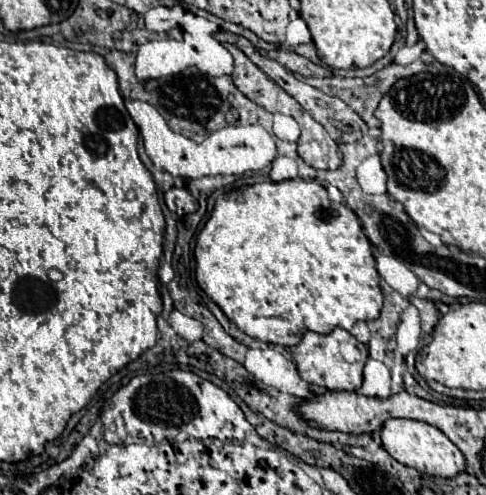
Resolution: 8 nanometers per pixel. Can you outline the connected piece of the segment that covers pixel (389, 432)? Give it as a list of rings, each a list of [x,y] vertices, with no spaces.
[[[387,419],[383,425],[383,431],[381,431],[381,441],[383,441],[383,449],[393,459],[397,459],[399,463],[413,467],[421,473],[451,479],[465,471],[463,453],[447,439],[447,435],[443,431],[439,431],[437,427],[433,427],[429,423],[413,421],[413,419]]]

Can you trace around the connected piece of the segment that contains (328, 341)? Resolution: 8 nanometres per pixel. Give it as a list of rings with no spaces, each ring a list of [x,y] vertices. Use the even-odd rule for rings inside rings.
[[[333,329],[327,335],[307,331],[297,347],[293,347],[293,359],[303,381],[311,385],[323,385],[325,389],[357,391],[363,383],[363,369],[367,361],[367,346],[361,345],[345,329]],[[340,349],[340,353],[339,353]],[[342,355],[342,357],[341,357]]]

